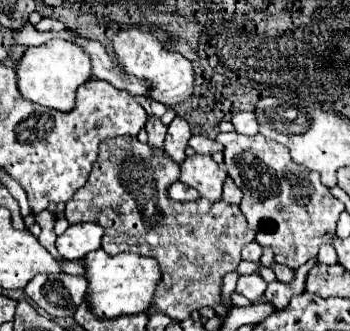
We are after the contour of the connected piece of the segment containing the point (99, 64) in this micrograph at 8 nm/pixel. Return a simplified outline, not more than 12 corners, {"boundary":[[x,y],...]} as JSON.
{"boundary":[[75,35],[73,43],[91,57],[93,75],[133,95],[147,95],[99,41]]}

